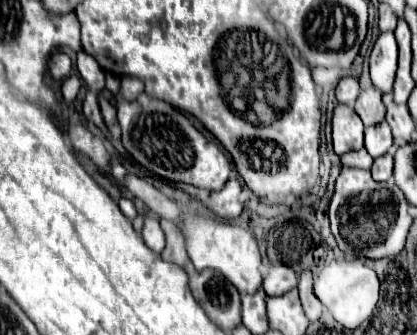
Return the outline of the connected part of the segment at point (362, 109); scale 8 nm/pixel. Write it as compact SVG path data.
M377 88L363 90L355 102L355 112L363 120L365 126L373 126L385 120L385 104L381 100L381 92Z

